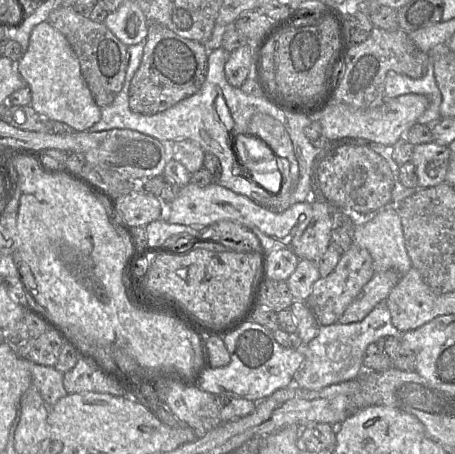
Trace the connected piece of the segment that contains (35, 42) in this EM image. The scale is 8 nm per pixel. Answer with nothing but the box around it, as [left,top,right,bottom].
[17,22,101,132]

